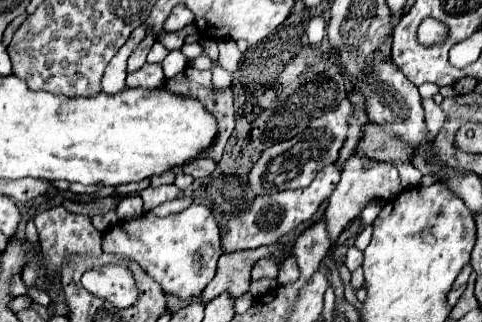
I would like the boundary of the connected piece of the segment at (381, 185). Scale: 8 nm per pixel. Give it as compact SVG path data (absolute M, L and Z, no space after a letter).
M355 148L355 152L345 160L341 182L337 184L337 188L329 196L329 204L325 210L327 228L329 228L333 244L335 244L337 236L347 228L347 224L353 222L361 214L365 204L369 200L373 200L373 196L385 196L385 200L391 200L391 198L397 198L401 192L403 192L403 186L399 182L399 174L393 164L371 160L369 156L359 156L359 150Z

